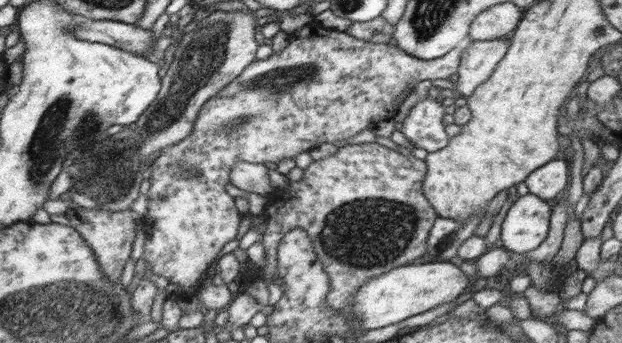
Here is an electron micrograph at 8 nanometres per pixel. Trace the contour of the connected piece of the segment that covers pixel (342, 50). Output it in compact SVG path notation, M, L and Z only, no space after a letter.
M316 21L310 22L299 31L288 34L288 41L289 45L282 49L282 51L278 53L274 52L267 59L254 60L240 73L238 78L231 81L222 91L218 91L218 95L212 97L212 100L208 100L200 111L195 122L194 132L180 144L162 149L162 155L158 156L157 159L149 164L149 167L152 167L152 177L149 179L150 189L147 192L148 212L143 217L143 223L146 226L146 245L144 245L143 258L146 259L148 268L152 273L166 277L166 279L169 280L171 288L178 286L182 289L182 292L185 292L178 295L178 297L192 295L192 293L188 293L187 291L196 291L198 287L201 287L202 284L200 281L202 281L202 275L208 271L210 265L214 265L212 259L216 259L216 255L222 253L222 249L225 249L224 245L226 245L226 243L230 245L230 241L236 239L236 233L238 233L236 227L240 225L242 214L238 213L238 209L234 207L234 199L232 199L232 197L222 197L222 195L224 195L222 189L224 189L224 185L228 183L228 179L226 179L226 181L222 181L222 179L224 179L224 175L230 171L232 165L240 161L246 161L247 163L266 164L270 162L278 164L284 158L290 157L295 159L298 154L310 152L324 143L334 144L340 140L350 140L365 129L373 129L377 122L385 121L385 119L389 118L394 119L397 115L395 101L403 95L402 91L404 91L408 85L429 79L447 79L450 75L458 71L460 59L462 59L462 53L464 53L464 46L470 41L470 38L466 38L462 41L461 45L450 50L446 55L436 59L430 59L430 61L412 57L397 45L392 45L390 42L374 43L361 40L348 35L345 31L340 32L331 30L330 28L324 28Z

